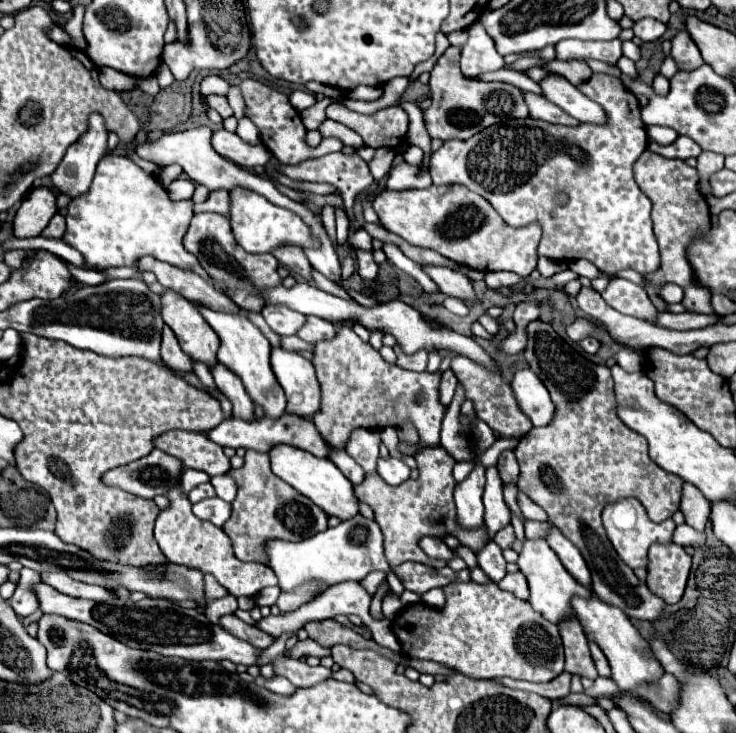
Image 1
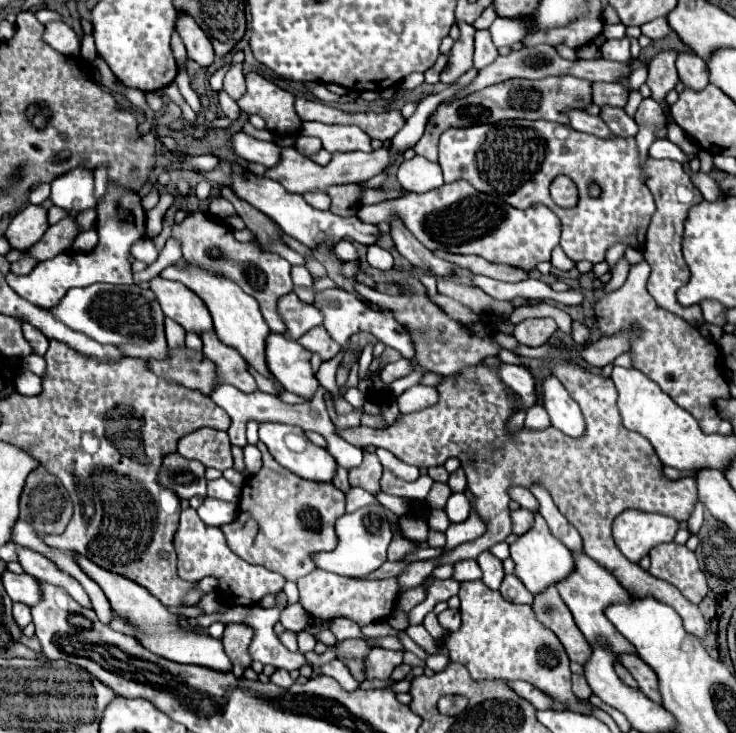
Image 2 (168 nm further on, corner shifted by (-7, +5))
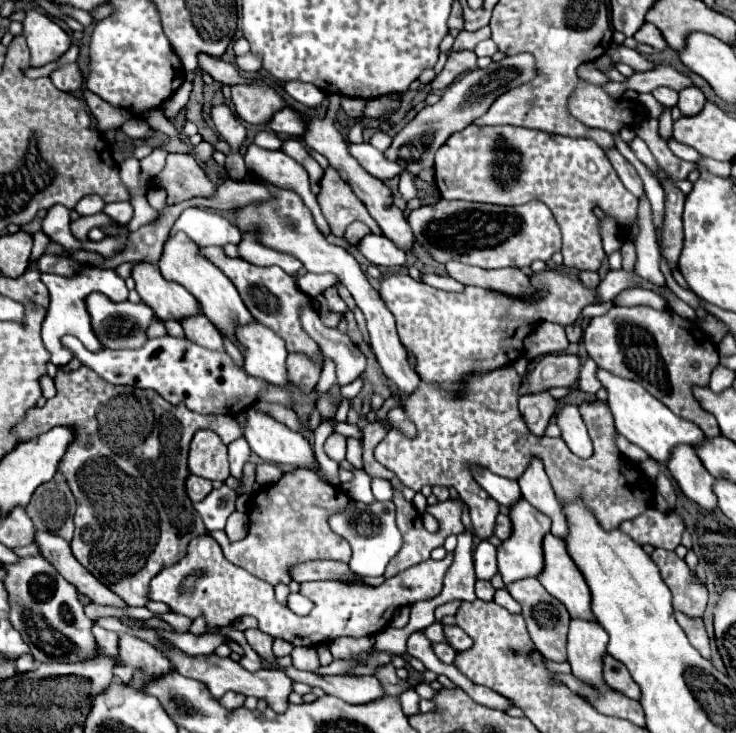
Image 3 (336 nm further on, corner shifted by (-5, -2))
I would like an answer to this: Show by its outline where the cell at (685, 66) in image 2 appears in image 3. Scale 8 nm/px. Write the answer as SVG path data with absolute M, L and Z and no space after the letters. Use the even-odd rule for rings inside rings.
M690 86L690 88L682 88L678 108L682 110L684 116L694 116L698 114L698 110L702 110L704 102L706 102L704 92L698 86Z

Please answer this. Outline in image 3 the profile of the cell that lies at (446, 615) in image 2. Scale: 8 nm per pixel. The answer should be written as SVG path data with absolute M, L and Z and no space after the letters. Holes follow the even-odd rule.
M442 624L444 628L444 636L446 640L456 648L456 650L468 650L472 646L472 638L462 630L458 628L458 624Z

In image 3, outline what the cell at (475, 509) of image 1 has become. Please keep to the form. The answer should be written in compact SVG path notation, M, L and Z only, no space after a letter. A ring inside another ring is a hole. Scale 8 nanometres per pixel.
M202 534L202 536L194 536L194 540L190 540L188 544L188 552L186 556L170 566L170 568L164 568L152 582L150 582L150 600L158 600L158 602L164 602L172 608L172 612L178 612L178 614L184 614L188 618L196 618L200 614L204 614L206 618L206 626L208 628L222 628L222 626L228 626L232 620L240 618L240 616L256 616L258 622L260 622L260 630L274 636L274 638L284 638L288 642L292 642L294 646L312 646L312 644L320 644L320 642L332 642L334 638L340 638L340 636L354 636L354 638L360 638L360 636L372 636L372 634L378 634L382 632L386 626L390 626L390 620L396 612L396 608L400 606L406 606L406 604L414 604L418 600L426 600L426 598L434 598L440 594L442 590L442 578L446 574L446 570L450 568L454 560L454 552L448 552L444 560L426 560L414 568L408 568L406 572L400 572L398 576L394 578L388 578L384 584L372 588L372 586L352 586L352 584L342 584L342 582L304 582L302 584L302 594L306 598L310 598L314 602L314 610L308 614L308 616L294 616L292 612L288 612L288 608L282 608L276 598L274 598L274 588L252 576L250 572L230 564L226 560L226 556L222 554L220 546L216 544L216 540L210 536L210 534Z

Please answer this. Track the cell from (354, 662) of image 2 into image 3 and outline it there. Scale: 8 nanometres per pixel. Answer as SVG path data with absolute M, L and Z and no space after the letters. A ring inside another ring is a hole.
M392 664L378 666L378 670L376 670L374 676L380 680L384 692L386 692L386 694L392 694L392 696L400 696L402 690L410 688L410 684L408 684L406 680L400 680L400 678L396 676L396 668L394 668ZM402 682L404 682L404 684L402 684Z

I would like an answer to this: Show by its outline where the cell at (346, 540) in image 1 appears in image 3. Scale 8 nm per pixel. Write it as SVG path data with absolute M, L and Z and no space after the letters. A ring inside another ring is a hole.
M350 500L346 510L330 518L330 528L344 536L352 546L352 562L348 564L358 576L382 576L386 564L402 546L402 536L394 522L394 504L392 502L374 502L362 504Z

